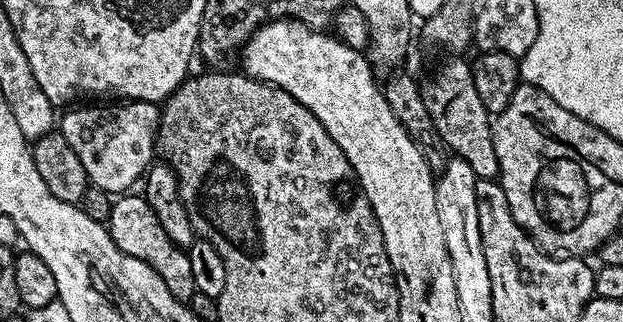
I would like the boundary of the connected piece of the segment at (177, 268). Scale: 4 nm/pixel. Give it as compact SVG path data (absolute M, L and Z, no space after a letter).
M127 192L116 197L112 202L115 203L111 206L111 215L105 218L105 225L107 231L111 233L113 244L117 244L117 248L121 248L125 256L137 256L137 260L149 264L149 268L153 268L153 272L157 272L157 276L165 280L165 288L169 288L169 292L178 302L190 303L192 301L190 298L196 297L197 291L193 284L193 272L187 251L173 244L169 236L165 236L165 228L161 228L161 220L157 220L157 215L154 214L153 208L149 208L142 193Z

